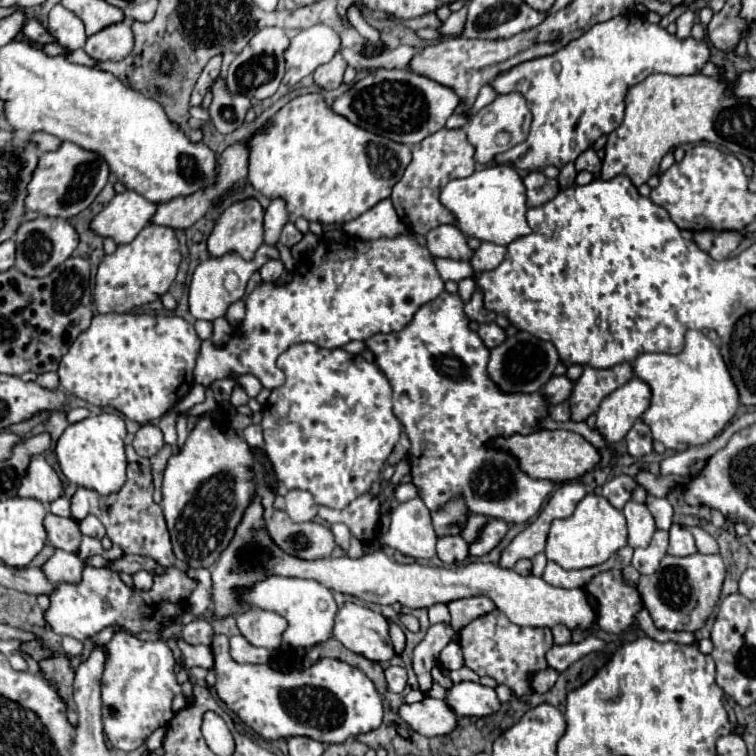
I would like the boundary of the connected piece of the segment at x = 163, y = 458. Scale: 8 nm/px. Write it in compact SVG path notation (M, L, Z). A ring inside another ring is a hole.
M164 444L164 446L162 446L162 450L150 458L150 464L152 464L152 474L154 474L154 482L156 482L156 488L158 488L158 484L162 482L162 474L164 474L166 462L168 462L168 458L170 458L172 454L174 454L172 446Z

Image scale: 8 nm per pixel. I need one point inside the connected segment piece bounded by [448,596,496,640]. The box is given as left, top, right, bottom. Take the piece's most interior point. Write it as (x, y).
(463, 611)

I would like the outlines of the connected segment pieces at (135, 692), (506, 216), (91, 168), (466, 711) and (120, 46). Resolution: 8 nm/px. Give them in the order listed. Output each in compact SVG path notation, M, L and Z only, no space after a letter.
M118 630L108 644L102 646L106 652L104 674L102 674L102 722L104 734L118 750L136 750L144 744L144 740L160 726L164 726L172 718L172 700L180 694L180 686L174 674L174 656L166 642L148 642L140 640L124 630Z
M508 164L488 166L484 170L476 170L468 178L452 180L440 194L442 204L456 214L458 228L466 236L474 236L482 242L494 242L508 246L516 238L530 234L530 226L526 222L526 190L518 172Z
M62 142L58 150L38 156L36 170L32 172L32 182L28 182L28 198L24 200L24 206L26 210L38 212L42 216L60 216L68 220L94 202L94 198L108 182L108 174L110 170L104 158L72 142Z
M478 682L452 684L452 688L446 690L446 704L456 716L490 716L500 710L494 688Z
M118 22L90 36L86 40L84 52L98 62L106 62L106 60L118 62L126 58L132 52L132 48L134 48L134 36L132 36L130 24Z

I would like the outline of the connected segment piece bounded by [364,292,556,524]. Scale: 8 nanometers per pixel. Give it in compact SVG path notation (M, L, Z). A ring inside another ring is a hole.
M444 292L440 294L436 300L424 304L416 316L412 318L412 322L400 330L400 332L390 332L390 334L374 334L372 338L368 338L364 344L368 350L372 350L374 358L376 358L376 366L382 370L382 374L386 376L386 380L390 382L392 386L392 400L394 400L394 414L396 418L404 424L406 432L408 432L408 438L412 442L412 448L410 448L410 454L408 454L408 462L410 462L410 470L412 470L412 482L418 486L420 490L420 498L424 500L424 504L430 508L430 510L438 510L442 508L450 498L454 498L456 494L464 494L464 500L466 500L466 506L472 514L484 514L488 518L500 518L500 520L506 520L506 522L526 522L528 518L532 518L534 514L538 514L538 510L542 508L546 496L556 488L556 484L552 480L532 480L528 474L524 474L518 464L516 464L516 458L512 458L510 454L506 452L500 452L500 450L492 450L492 448L484 448L484 444L494 438L494 436L510 436L510 434L530 434L534 430L538 430L538 422L548 414L546 410L546 402L542 398L540 392L536 394L502 394L496 384L488 378L486 374L486 364L488 364L488 348L484 346L484 342L480 342L480 336L476 332L472 332L468 328L470 320L466 318L464 314L464 302L458 298L458 294L450 294L450 292Z

